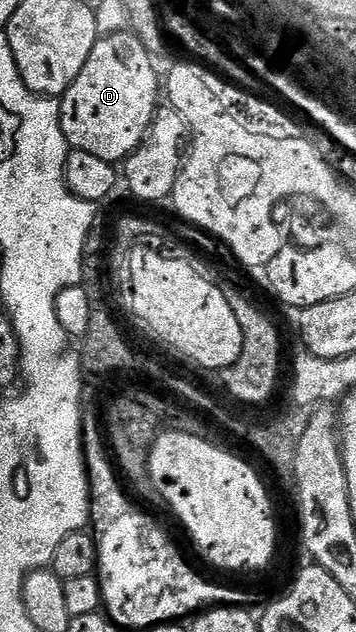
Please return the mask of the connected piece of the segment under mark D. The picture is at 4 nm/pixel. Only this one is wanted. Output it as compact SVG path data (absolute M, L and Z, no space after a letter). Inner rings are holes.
M126 29L123 31L102 34L91 49L89 60L83 65L79 77L75 77L75 81L66 89L64 95L60 96L59 99L59 122L63 129L63 133L65 134L66 144L68 144L72 150L91 153L95 157L103 157L103 161L107 161L114 165L120 164L122 161L128 159L129 154L145 140L145 134L148 133L149 126L153 124L153 119L157 116L157 109L159 106L157 94L159 96L162 94L163 83L160 78L157 80L157 67L153 63L156 63L154 56L149 54L149 50L143 45L141 38L132 30Z

